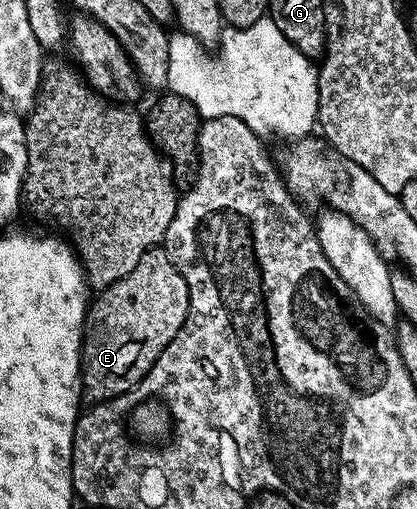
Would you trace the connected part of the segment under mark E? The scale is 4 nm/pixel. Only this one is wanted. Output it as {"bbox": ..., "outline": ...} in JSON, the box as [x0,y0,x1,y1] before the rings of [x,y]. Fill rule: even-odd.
{"bbox":[82,246,190,405],"outline":[[[162,246],[150,248],[140,258],[140,262],[136,262],[136,270],[124,274],[124,278],[120,278],[120,282],[112,282],[112,286],[101,289],[95,296],[98,297],[95,300],[93,297],[86,314],[86,325],[82,328],[82,394],[87,401],[90,399],[91,405],[103,404],[105,400],[111,400],[117,396],[123,396],[125,392],[131,392],[146,377],[148,370],[152,370],[156,358],[160,358],[160,354],[166,349],[168,342],[172,342],[172,338],[176,338],[180,326],[184,326],[184,318],[188,314],[188,302],[190,301],[188,282],[184,282],[180,270],[176,270],[172,258]]]}

